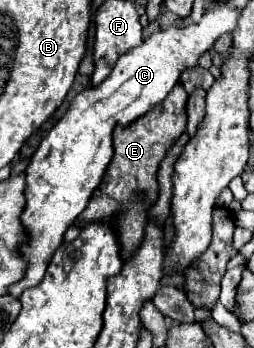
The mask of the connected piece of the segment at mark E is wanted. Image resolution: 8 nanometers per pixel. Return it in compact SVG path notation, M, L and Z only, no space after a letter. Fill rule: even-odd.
M178 82L172 88L172 92L160 104L156 104L150 112L146 112L144 116L140 116L138 120L134 120L128 126L116 126L116 130L114 130L114 158L104 174L100 188L94 190L86 210L76 220L76 224L86 226L90 222L114 218L114 224L120 234L124 260L128 260L128 256L132 258L132 254L140 248L140 244L144 240L148 208L158 198L156 172L158 172L162 158L170 150L170 146L186 130L186 122L188 122L186 120L188 116L184 114L186 102L188 102L188 94L182 88L182 82ZM138 192L144 192L146 196L140 198Z

